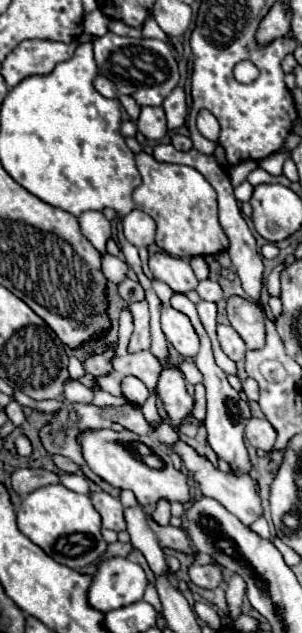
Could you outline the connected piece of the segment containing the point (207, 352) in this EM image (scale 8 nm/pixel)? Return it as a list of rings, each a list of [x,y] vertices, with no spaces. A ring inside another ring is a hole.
[[[176,293],[176,295],[172,295],[170,305],[190,317],[190,321],[192,321],[198,337],[200,337],[200,343],[202,343],[198,355],[194,357],[194,361],[196,361],[200,373],[204,375],[204,387],[206,387],[206,423],[204,425],[208,429],[208,443],[214,449],[214,453],[218,457],[222,457],[230,465],[230,471],[234,475],[250,473],[252,463],[250,463],[250,457],[248,457],[248,451],[246,451],[246,445],[244,445],[244,427],[246,427],[246,423],[250,419],[250,407],[248,407],[246,401],[240,399],[238,391],[230,387],[230,383],[226,379],[226,373],[214,363],[214,355],[212,355],[212,349],[210,349],[210,339],[208,339],[200,319],[198,319],[194,303],[186,295]]]

